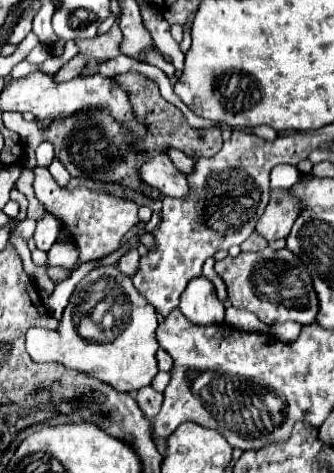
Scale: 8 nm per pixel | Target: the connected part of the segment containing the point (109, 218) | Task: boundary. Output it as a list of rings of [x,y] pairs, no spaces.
[[[36,167],[34,175],[36,197],[46,205],[48,213],[56,215],[64,223],[64,229],[80,249],[80,263],[102,259],[114,253],[120,247],[124,235],[138,223],[138,205],[134,201],[110,197],[106,193],[94,193],[86,187],[78,187],[72,191],[68,187],[58,187],[46,167]]]

